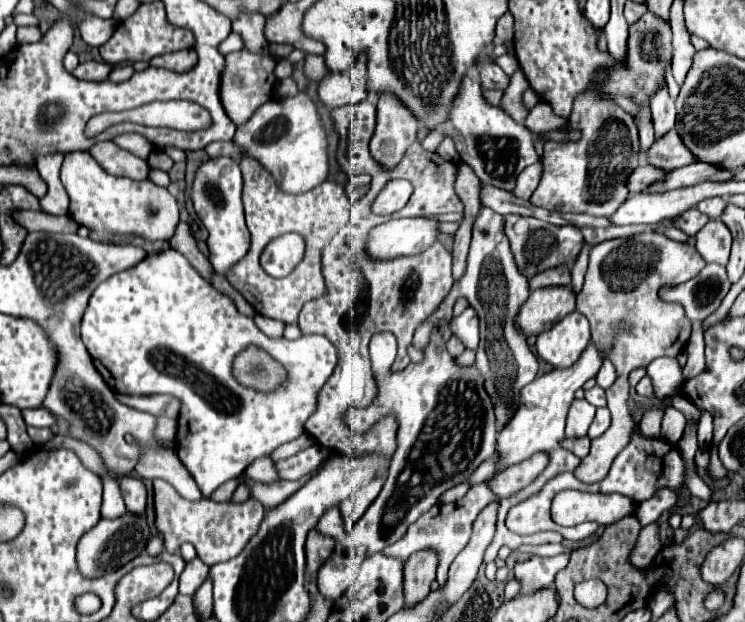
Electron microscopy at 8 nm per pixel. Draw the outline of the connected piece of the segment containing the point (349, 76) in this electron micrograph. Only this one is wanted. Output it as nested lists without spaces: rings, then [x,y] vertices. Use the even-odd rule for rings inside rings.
[[[361,52],[353,66],[341,74],[327,74],[319,84],[319,98],[331,108],[357,104],[367,98],[365,86],[365,54]]]

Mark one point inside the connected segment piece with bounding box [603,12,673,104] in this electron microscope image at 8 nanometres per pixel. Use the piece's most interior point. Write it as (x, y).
(650, 52)

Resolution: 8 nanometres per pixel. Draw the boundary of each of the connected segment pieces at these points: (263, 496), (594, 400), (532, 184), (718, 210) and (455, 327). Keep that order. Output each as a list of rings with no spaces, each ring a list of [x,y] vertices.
[[[305,476],[305,478],[297,480],[297,482],[277,480],[277,482],[273,482],[273,484],[261,484],[261,482],[253,482],[253,480],[245,478],[243,482],[247,482],[247,484],[251,486],[251,496],[257,498],[257,500],[265,506],[265,510],[269,510],[269,508],[275,508],[275,506],[283,504],[283,502],[285,502],[291,494],[295,494],[295,490],[301,488],[303,482],[309,480],[309,478],[311,478],[311,476]]]
[[[593,386],[591,390],[585,392],[585,400],[587,400],[589,404],[601,408],[601,406],[605,406],[605,390],[599,388],[599,386]]]
[[[537,162],[527,166],[519,176],[517,176],[517,186],[513,188],[513,194],[517,198],[523,198],[523,200],[529,200],[533,190],[537,188],[539,184],[539,178],[541,178],[541,163]]]
[[[709,198],[707,202],[701,202],[701,204],[697,206],[697,210],[703,212],[703,214],[707,214],[707,216],[713,220],[713,218],[719,218],[719,216],[723,214],[725,202],[723,202],[723,198]]]
[[[467,308],[461,316],[453,318],[449,322],[449,328],[451,328],[451,334],[455,334],[465,348],[469,350],[477,350],[477,344],[479,344],[479,320],[477,320],[477,314],[473,308]]]

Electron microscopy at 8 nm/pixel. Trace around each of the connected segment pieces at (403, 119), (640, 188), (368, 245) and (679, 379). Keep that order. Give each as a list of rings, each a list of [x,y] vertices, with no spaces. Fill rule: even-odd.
[[[381,92],[377,104],[377,128],[371,138],[371,154],[385,168],[393,168],[417,136],[419,120],[391,94]]]
[[[639,166],[631,176],[629,176],[629,190],[631,192],[645,192],[653,182],[661,182],[669,174],[667,170],[655,170],[653,166]]]
[[[399,218],[375,226],[365,238],[365,250],[373,258],[397,258],[419,254],[441,236],[435,218]]]
[[[657,358],[653,360],[647,370],[645,368],[637,368],[631,372],[629,376],[629,384],[637,386],[637,382],[649,374],[649,378],[653,380],[653,388],[655,388],[655,396],[657,398],[667,398],[671,392],[677,392],[683,384],[683,374],[681,374],[681,366],[677,362],[677,358]]]

